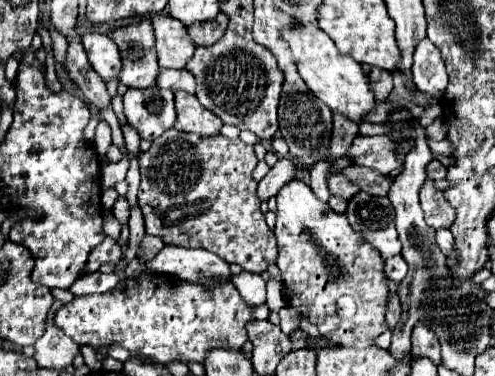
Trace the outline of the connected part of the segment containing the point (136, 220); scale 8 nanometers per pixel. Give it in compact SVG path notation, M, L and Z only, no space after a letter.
M139 206L130 209L129 226L129 242L125 254L126 263L129 264L136 258L137 249L141 243L142 238L146 234L144 227L144 218Z

